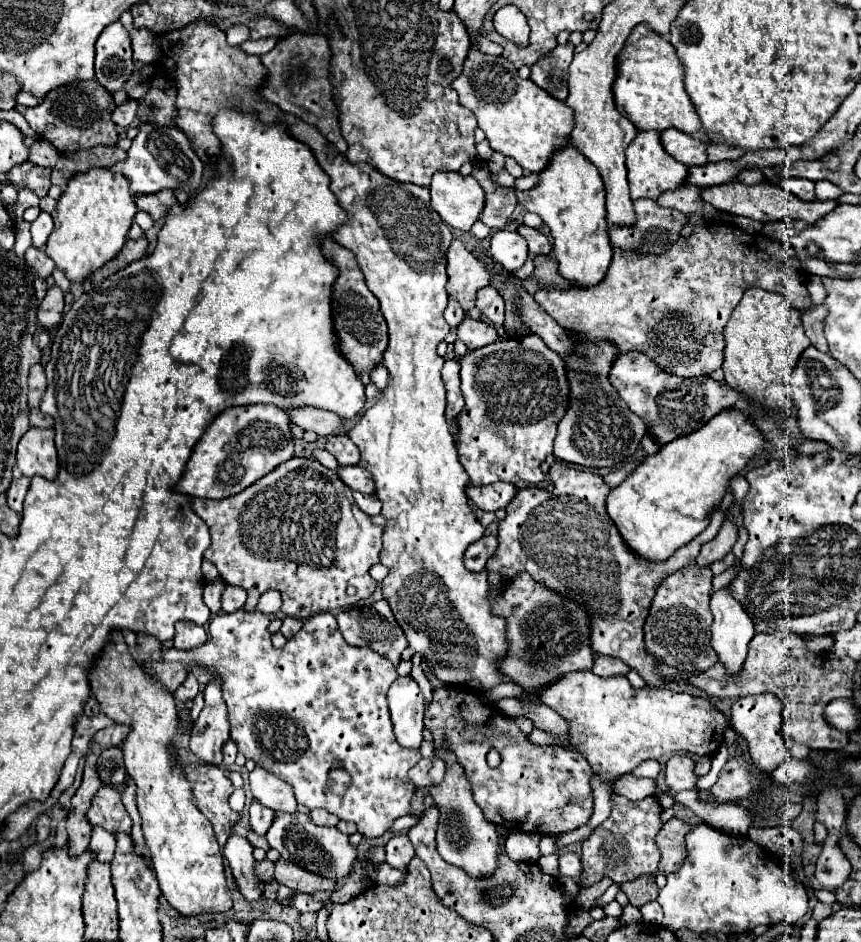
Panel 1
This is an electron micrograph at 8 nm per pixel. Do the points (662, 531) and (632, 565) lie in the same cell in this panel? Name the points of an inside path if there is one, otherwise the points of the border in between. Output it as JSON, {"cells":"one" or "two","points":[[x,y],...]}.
{"cells":"two","points":[[615,525],[624,539],[624,544],[636,556],[648,562],[668,560],[682,546],[689,544],[702,532]]}

